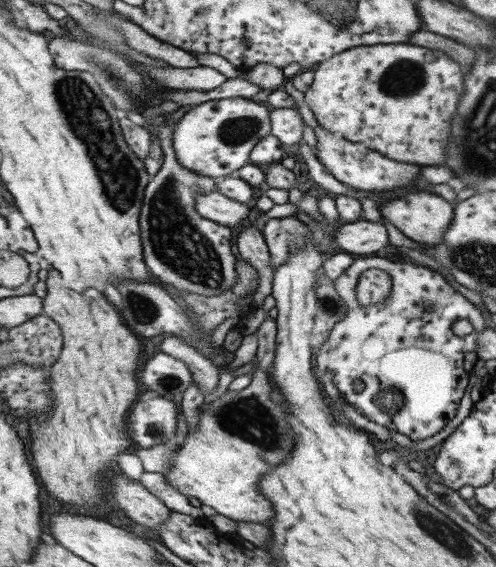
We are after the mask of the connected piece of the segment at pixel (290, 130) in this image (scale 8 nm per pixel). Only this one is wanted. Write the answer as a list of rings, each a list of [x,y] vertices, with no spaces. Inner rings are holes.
[[[272,108],[269,118],[273,136],[277,136],[286,145],[301,144],[305,130],[301,113],[297,113],[293,108]]]

